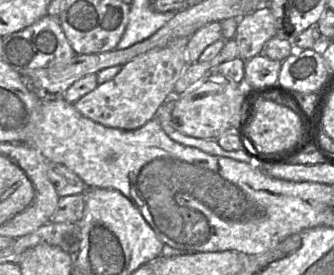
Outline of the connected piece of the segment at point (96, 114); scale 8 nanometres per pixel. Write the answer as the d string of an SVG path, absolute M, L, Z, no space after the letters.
M181 37L168 46L149 50L122 66L111 80L98 84L73 105L78 112L105 127L134 130L152 120L158 108L172 96L174 87L188 64L186 46L189 38Z

